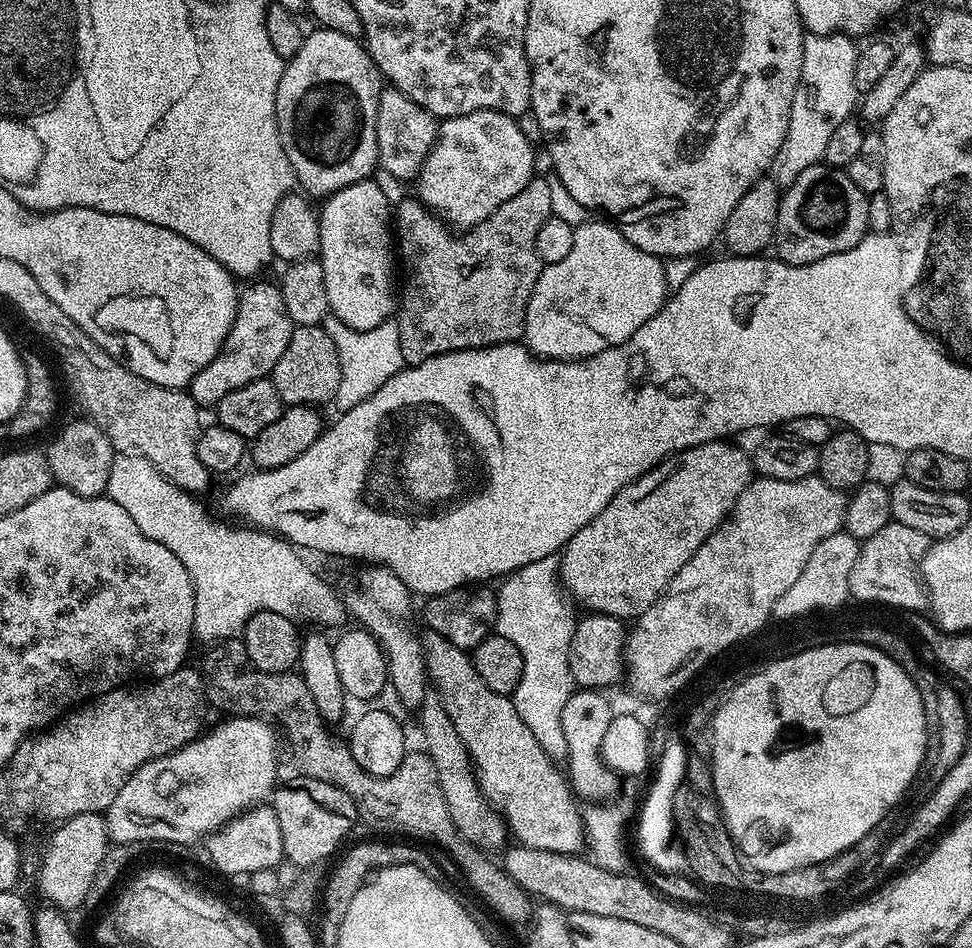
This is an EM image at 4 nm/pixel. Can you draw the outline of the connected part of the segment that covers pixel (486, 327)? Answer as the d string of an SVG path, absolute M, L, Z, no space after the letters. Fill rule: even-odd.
M533 178L517 196L510 198L510 202L502 202L490 218L463 234L452 234L456 236L447 236L443 232L445 229L415 199L412 200L404 200L394 208L398 260L401 265L404 263L404 289L401 287L398 292L396 329L405 365L415 366L444 353L519 341L524 334L526 310L542 267L536 253L538 229L552 215L547 179Z

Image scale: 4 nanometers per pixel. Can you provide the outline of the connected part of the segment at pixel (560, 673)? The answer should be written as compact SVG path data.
M530 562L501 584L504 585L498 588L496 598L495 631L514 642L524 659L522 678L511 695L512 704L548 757L567 757L566 734L562 734L560 715L562 706L566 706L574 691L568 661L577 621L577 617L572 616L573 605L562 587L557 565L552 562Z

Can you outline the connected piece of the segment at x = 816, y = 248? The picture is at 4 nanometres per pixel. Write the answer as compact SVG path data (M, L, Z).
M821 162L802 170L789 188L783 189L774 237L775 255L785 264L813 264L830 254L842 254L869 235L869 193L850 182L847 171Z

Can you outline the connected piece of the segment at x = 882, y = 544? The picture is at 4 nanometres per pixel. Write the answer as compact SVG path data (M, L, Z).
M889 522L886 526L882 526L882 530L878 530L878 534L874 534L871 538L861 543L860 553L854 562L854 570L850 574L849 593L855 599L857 596L860 600L869 600L872 604L868 604L872 606L889 604L892 608L923 609L920 607L925 607L926 589L922 583L920 563L924 561L924 556L928 553L929 547L930 538L926 534L922 534L922 530L913 530L911 526L902 526L895 522Z

